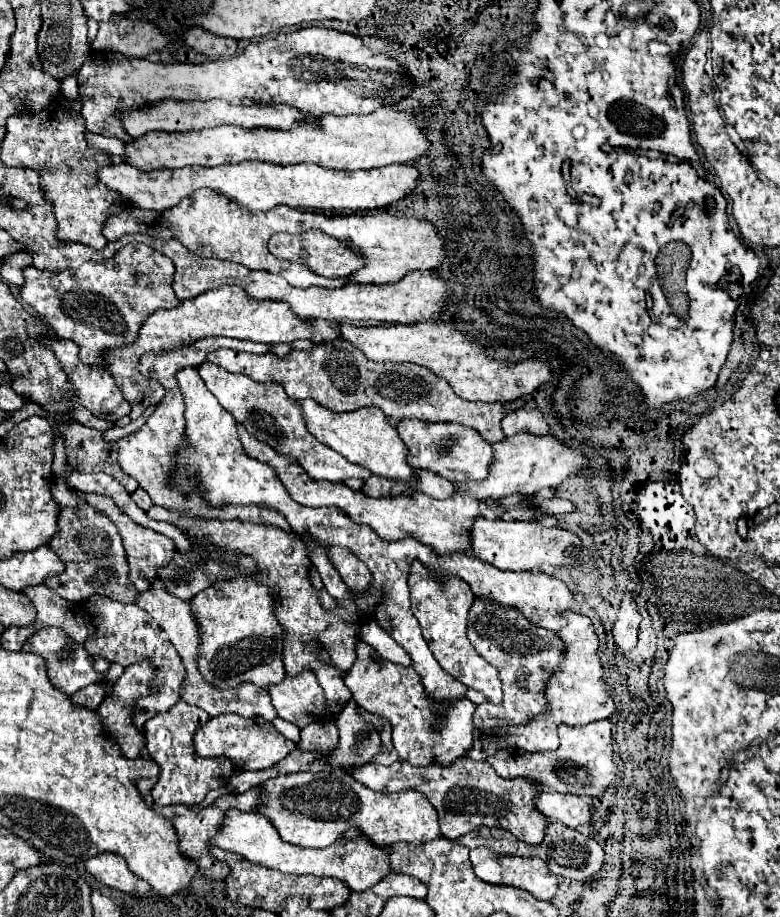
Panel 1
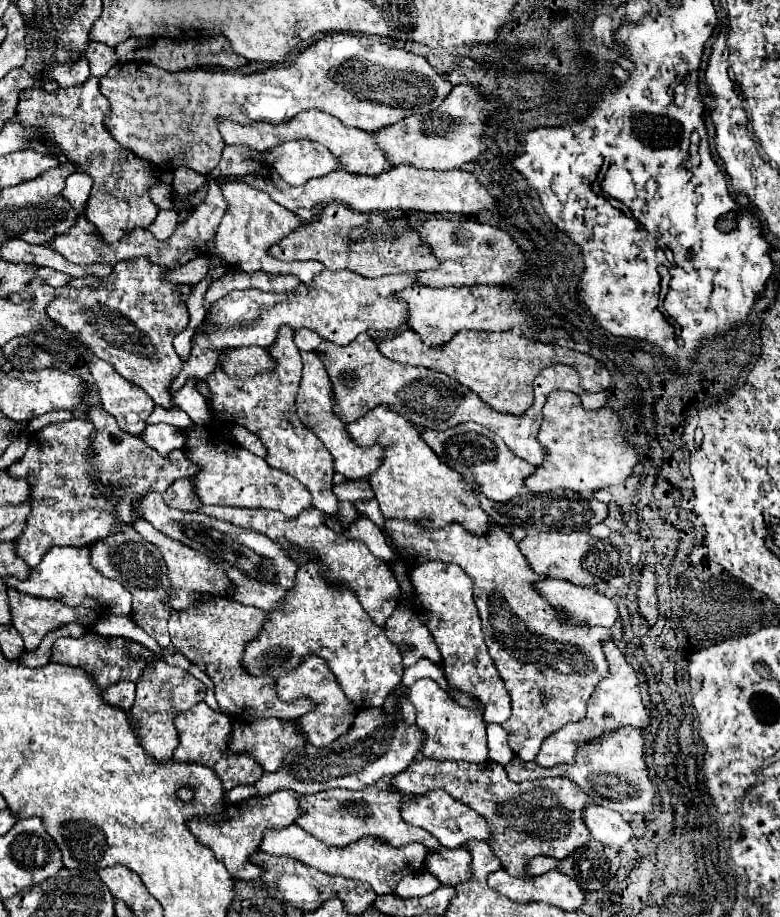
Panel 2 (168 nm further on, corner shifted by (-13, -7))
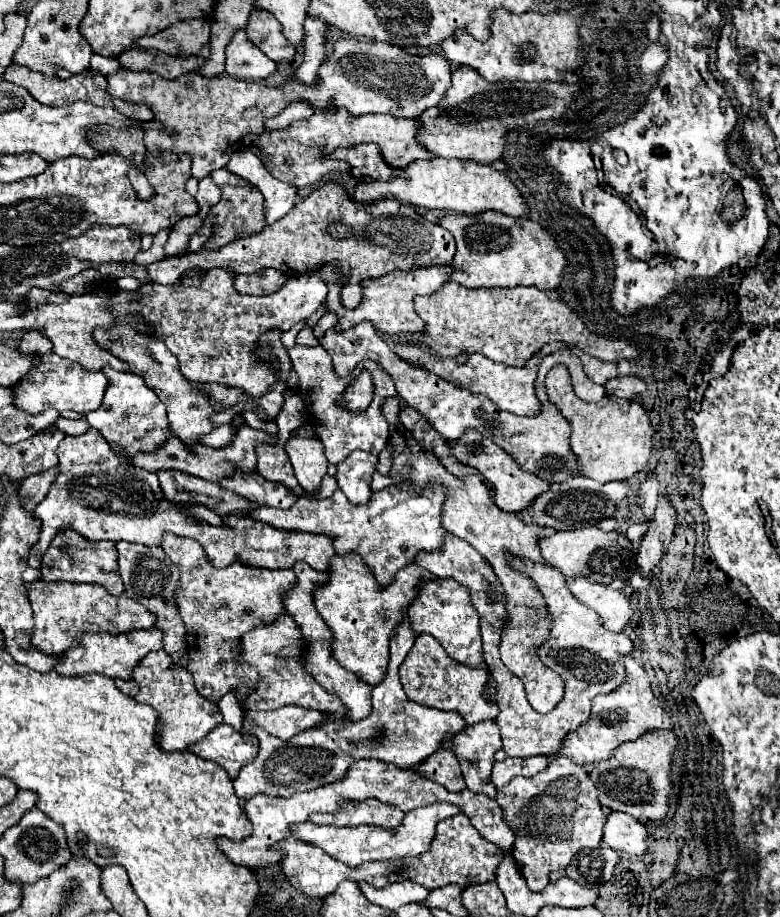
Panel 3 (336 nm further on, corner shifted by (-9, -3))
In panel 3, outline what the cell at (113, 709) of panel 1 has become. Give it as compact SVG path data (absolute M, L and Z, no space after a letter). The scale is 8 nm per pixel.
M164 650L150 652L150 656L144 656L134 668L134 680L140 686L136 700L154 706L154 710L162 716L160 746L166 752L188 750L192 744L206 738L208 732L222 722L220 708L196 692L190 672L184 666L176 664Z

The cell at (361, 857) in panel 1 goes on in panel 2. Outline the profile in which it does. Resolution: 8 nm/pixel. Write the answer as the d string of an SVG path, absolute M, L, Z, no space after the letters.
M290 824L284 830L266 830L260 850L270 856L290 856L290 858L300 860L302 864L312 866L326 874L338 874L338 876L346 876L346 878L352 878L358 882L366 882L372 886L372 890L376 894L394 892L394 888L402 880L402 876L416 872L426 858L422 844L408 844L404 848L392 848L388 844L382 844L382 842L370 838L370 836L362 838L354 844L348 844L344 848L332 848L332 846L322 844L308 832L302 832L302 828L296 824Z

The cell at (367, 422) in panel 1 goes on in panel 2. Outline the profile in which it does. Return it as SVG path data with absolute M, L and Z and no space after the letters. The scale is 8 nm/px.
M376 406L358 422L348 424L346 432L358 448L382 448L382 464L370 476L370 486L386 518L404 518L412 522L428 520L432 528L460 522L474 534L484 534L488 530L490 520L480 508L478 496L472 494L456 470L446 466L434 452L430 452L428 444L406 418L388 410L386 406Z

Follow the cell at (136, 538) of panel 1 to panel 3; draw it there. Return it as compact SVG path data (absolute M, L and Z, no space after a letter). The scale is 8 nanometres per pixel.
M164 534L162 548L180 570L180 586L176 604L184 624L188 626L188 664L198 694L210 702L220 702L224 694L234 692L242 702L258 682L258 670L240 660L242 636L262 624L272 624L278 616L286 614L284 596L296 586L294 570L260 570L244 564L228 568L214 568L206 560L206 552L196 540Z

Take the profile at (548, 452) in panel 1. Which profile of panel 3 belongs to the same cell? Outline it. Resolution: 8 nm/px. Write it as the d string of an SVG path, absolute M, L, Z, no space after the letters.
M556 364L546 376L546 388L550 400L560 408L566 420L572 424L570 446L578 456L582 476L596 482L630 480L634 474L646 468L652 454L652 424L646 410L634 400L624 400L618 396L604 396L596 404L588 404L574 394L570 384L570 374L566 364Z

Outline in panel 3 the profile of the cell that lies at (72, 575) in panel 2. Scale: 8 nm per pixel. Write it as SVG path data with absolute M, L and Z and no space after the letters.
M72 528L58 532L54 540L50 542L44 560L42 560L42 578L50 582L84 582L84 584L100 584L108 588L110 594L120 596L124 592L124 584L118 572L118 552L116 552L116 542L90 542L78 532L72 532Z

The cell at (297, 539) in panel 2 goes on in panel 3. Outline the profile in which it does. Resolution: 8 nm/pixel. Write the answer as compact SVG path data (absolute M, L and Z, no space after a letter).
M402 484L402 488L388 486L374 494L366 506L354 506L346 496L336 490L326 500L308 500L298 498L296 504L288 510L276 508L258 508L252 512L238 512L254 516L262 522L268 522L284 530L300 530L312 534L326 534L334 538L336 552L348 554L356 552L372 568L380 584L390 584L398 568L416 560L420 552L432 552L442 546L446 530L442 528L442 506L446 492L442 486L432 488L414 488L412 484Z

